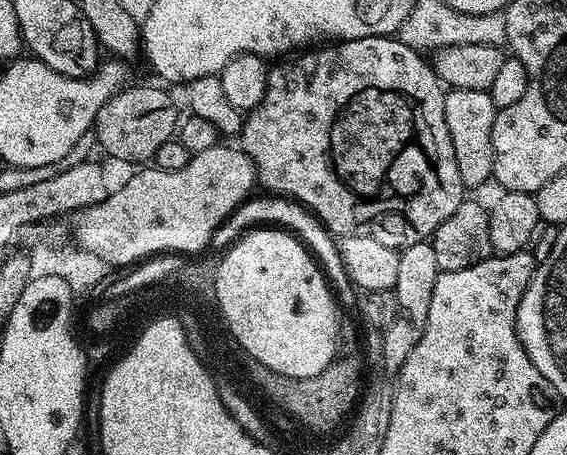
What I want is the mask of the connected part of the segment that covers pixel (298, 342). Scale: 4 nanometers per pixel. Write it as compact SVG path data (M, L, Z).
M258 226L239 236L229 248L221 253L222 261L217 261L215 270L218 275L220 306L226 309L228 325L230 328L234 328L236 339L242 340L242 344L246 348L250 348L250 353L258 356L260 363L270 370L290 372L296 378L310 378L313 372L318 372L322 368L322 364L330 361L330 307L336 303L336 300L322 300L322 288L327 281L318 277L318 272L320 276L319 265L312 262L309 255L302 256L303 249L301 247L294 248L293 242L286 240L285 235L287 236L287 233L281 227Z

